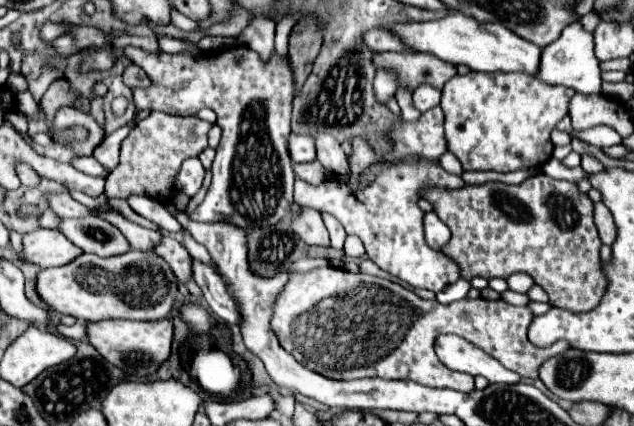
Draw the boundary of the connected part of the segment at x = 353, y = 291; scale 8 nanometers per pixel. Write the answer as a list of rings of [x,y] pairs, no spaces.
[[[319,267],[305,275],[293,275],[283,291],[277,295],[273,303],[273,317],[271,327],[281,343],[281,347],[297,361],[301,361],[305,367],[313,369],[315,373],[323,373],[323,377],[329,379],[363,379],[363,377],[383,377],[383,379],[411,379],[415,383],[421,383],[425,387],[457,389],[464,393],[470,393],[475,389],[474,378],[466,378],[464,373],[447,369],[435,355],[433,343],[437,335],[441,333],[455,333],[463,339],[471,341],[473,345],[481,347],[485,353],[493,355],[497,361],[501,361],[507,369],[517,371],[521,377],[537,377],[537,369],[541,361],[563,353],[569,349],[567,341],[553,343],[549,347],[537,347],[527,337],[527,327],[531,323],[533,315],[527,307],[515,307],[499,301],[487,301],[487,299],[459,299],[449,305],[441,305],[437,301],[425,301],[417,297],[413,291],[405,289],[403,285],[365,275],[365,273],[349,273],[345,269],[337,267]]]

